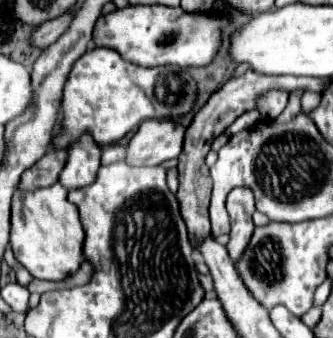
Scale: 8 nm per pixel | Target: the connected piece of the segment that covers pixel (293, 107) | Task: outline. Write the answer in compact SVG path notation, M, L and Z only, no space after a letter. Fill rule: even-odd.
M292 91L290 93L290 101L288 101L288 105L286 105L286 109L282 111L282 115L276 119L276 123L288 123L288 119L292 119L292 117L296 117L302 109L300 109L300 95L302 95L302 91Z

